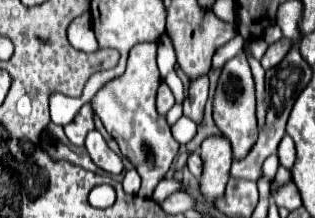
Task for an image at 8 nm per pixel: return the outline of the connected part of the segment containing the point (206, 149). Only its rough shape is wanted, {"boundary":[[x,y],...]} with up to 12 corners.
{"boundary":[[223,135],[201,143],[205,201],[221,197],[233,159]]}

